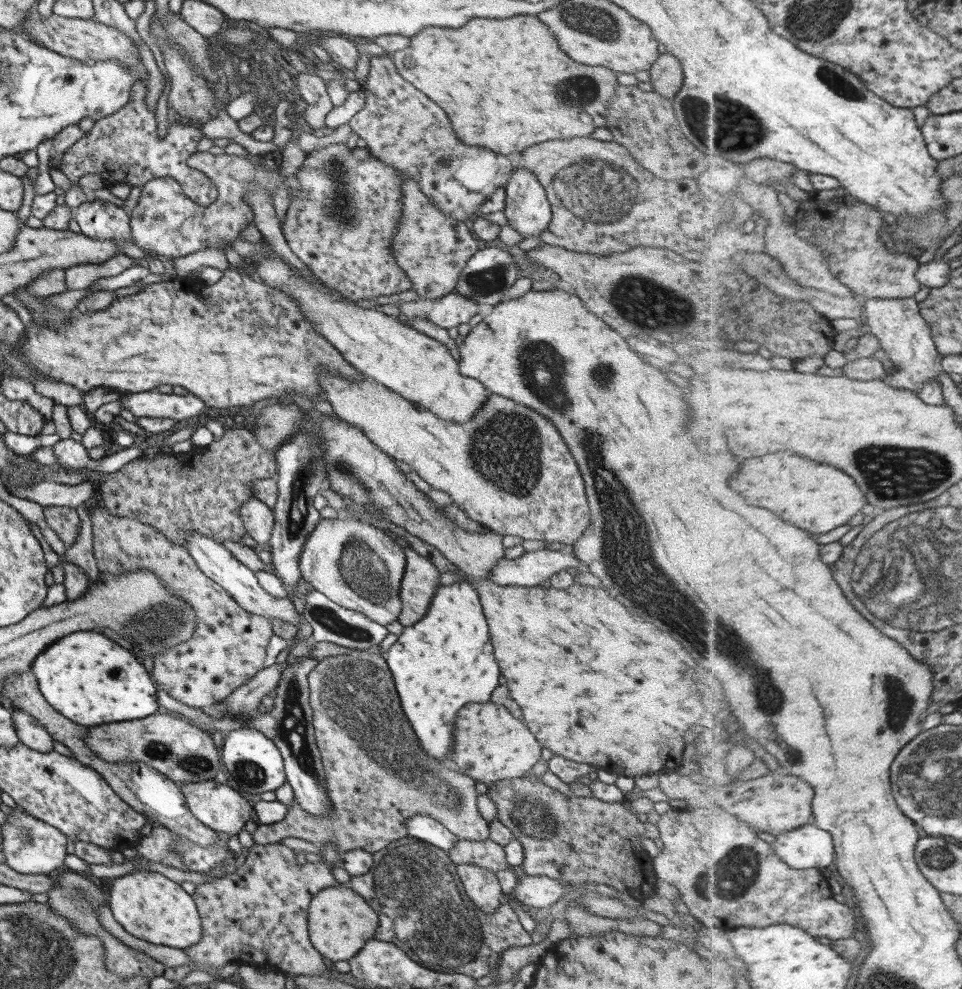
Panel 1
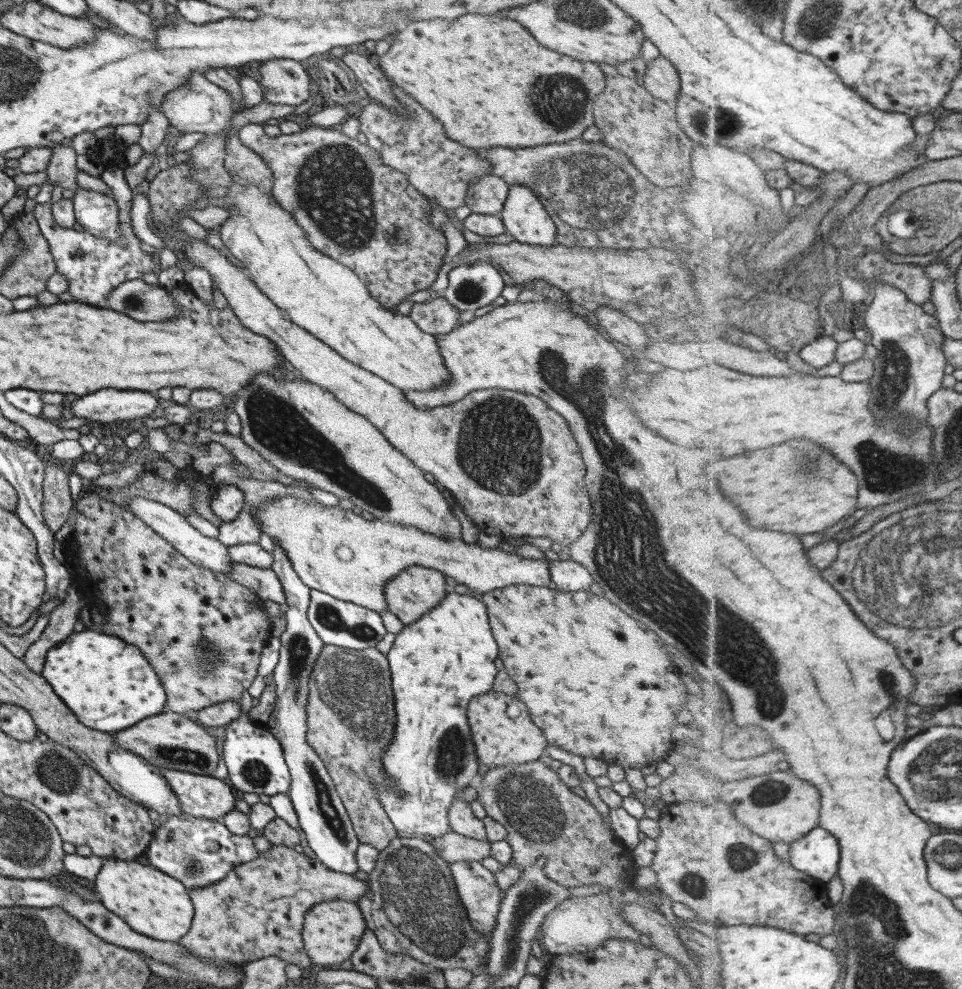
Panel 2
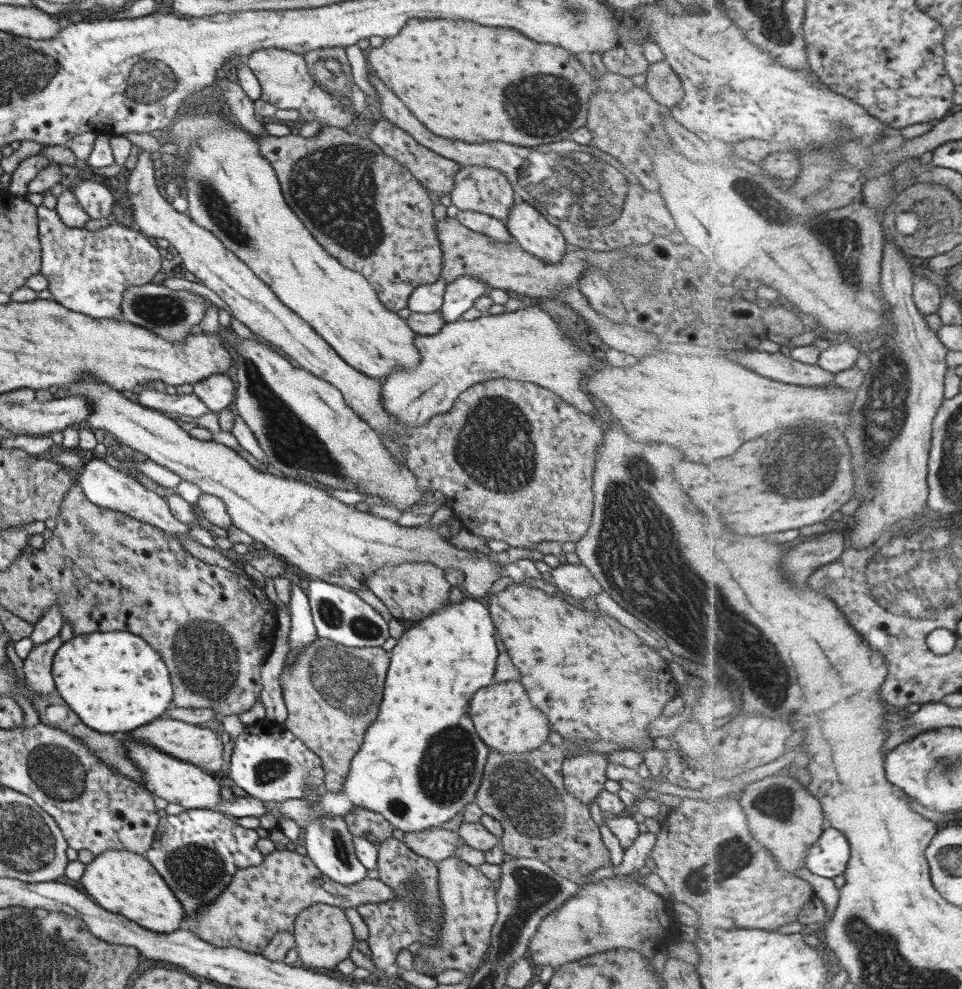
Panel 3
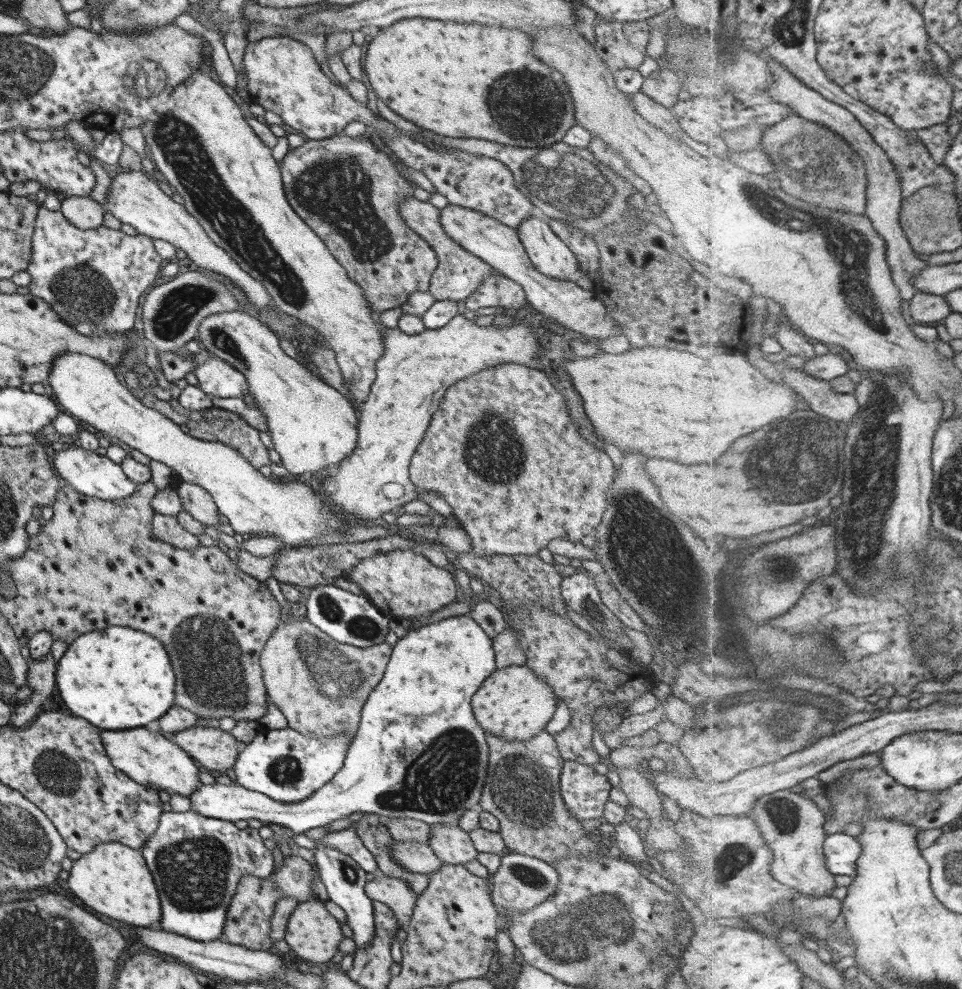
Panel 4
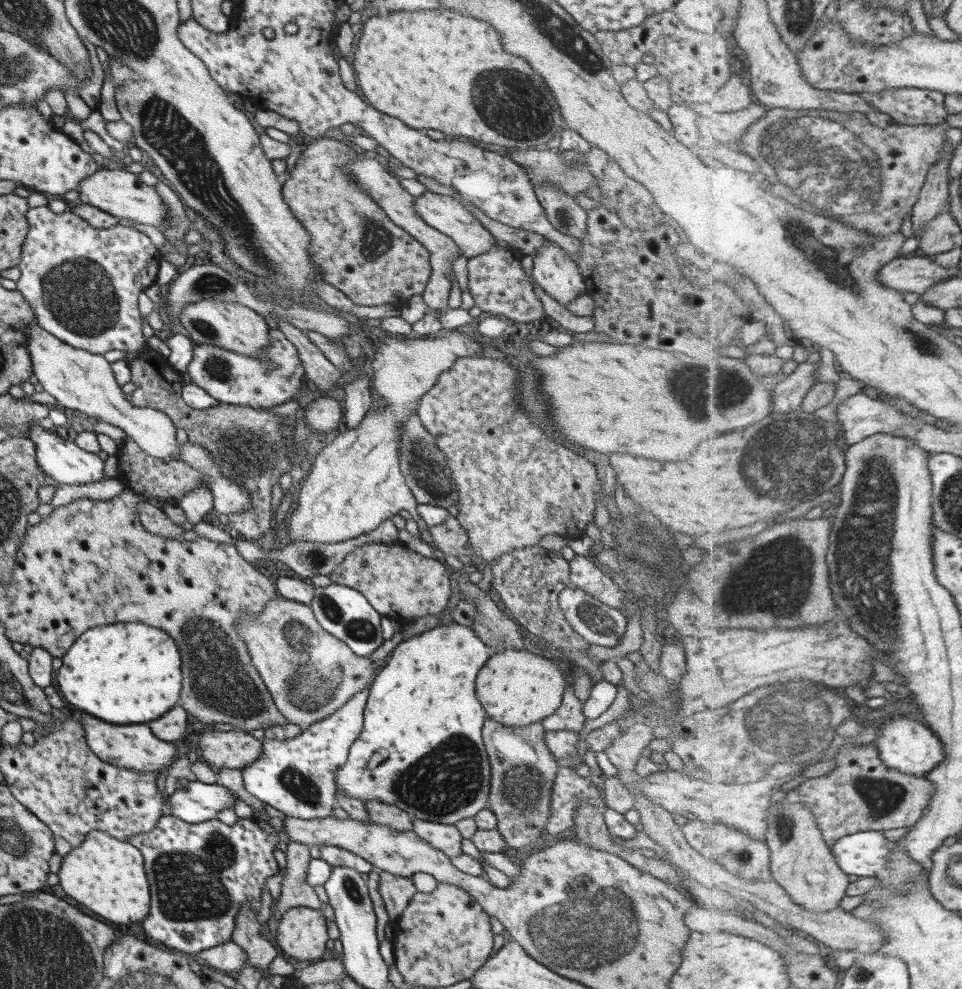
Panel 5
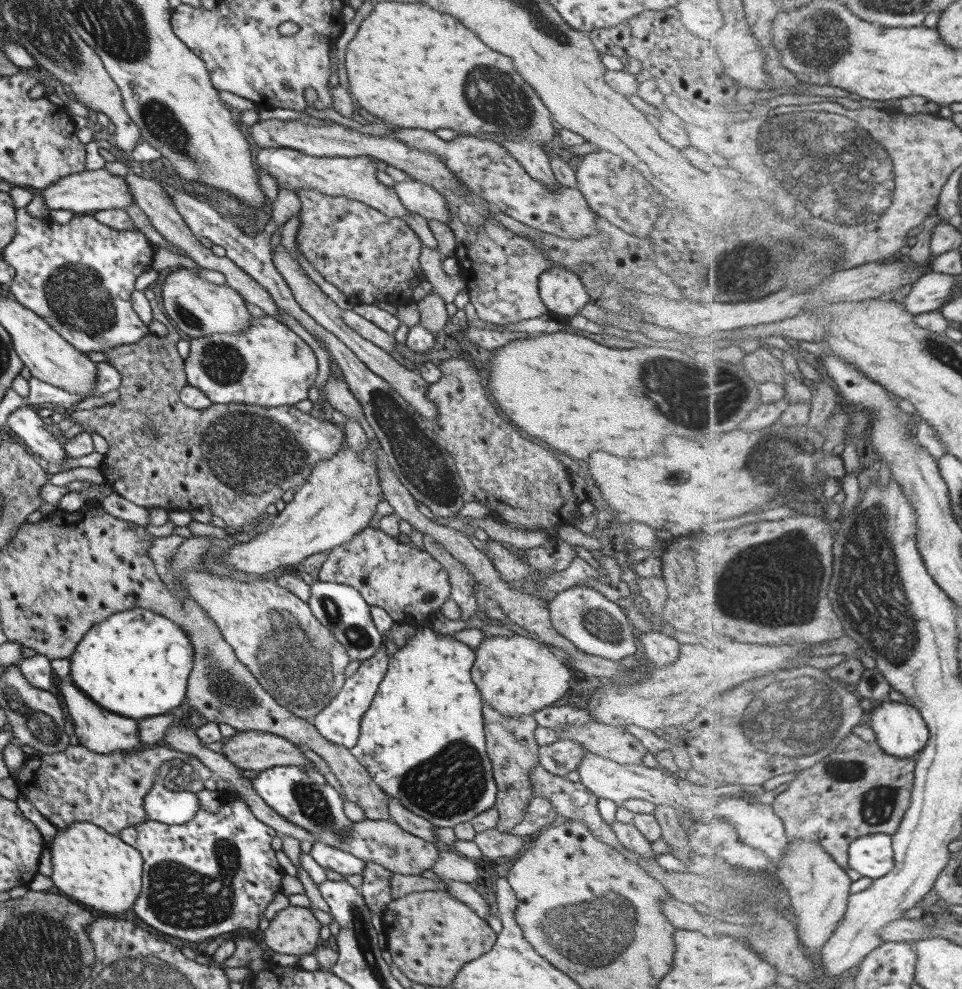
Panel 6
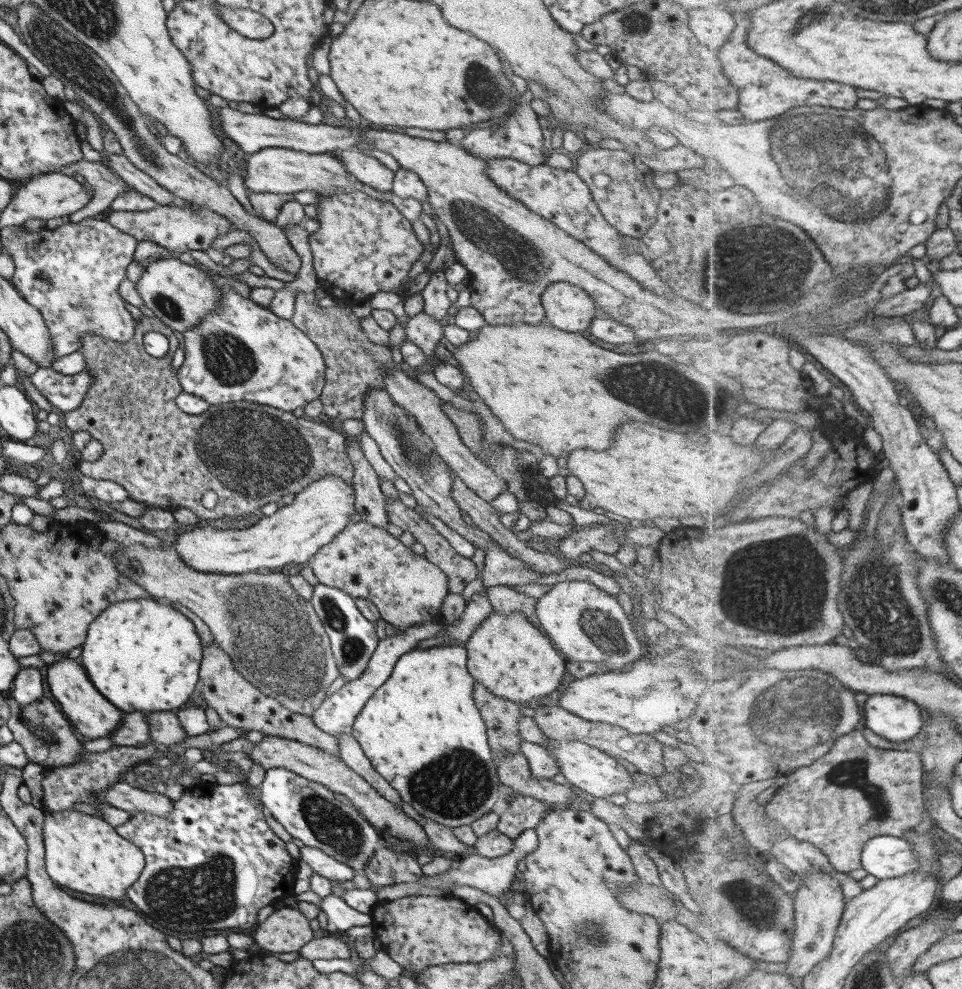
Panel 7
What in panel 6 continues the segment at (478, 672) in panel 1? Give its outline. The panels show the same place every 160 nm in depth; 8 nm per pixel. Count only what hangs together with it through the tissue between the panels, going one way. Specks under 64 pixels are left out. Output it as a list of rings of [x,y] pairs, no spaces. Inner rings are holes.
[[[429,624],[419,625],[415,636],[407,639],[407,642],[400,646],[391,657],[388,658],[388,667],[377,686],[377,691],[371,700],[367,710],[360,720],[359,734],[356,743],[348,751],[358,759],[363,768],[368,772],[371,780],[382,789],[384,794],[396,798],[397,802],[421,818],[427,820],[436,828],[452,828],[460,822],[467,822],[470,818],[485,812],[494,806],[496,799],[496,786],[492,777],[490,760],[486,755],[484,745],[484,726],[482,721],[482,699],[478,689],[471,682],[470,668],[474,661],[474,649],[451,637],[437,636]],[[156,781],[151,790],[143,797],[142,807],[147,820],[167,825],[189,822],[198,811],[199,802],[195,793],[182,787],[177,791],[169,791]]]

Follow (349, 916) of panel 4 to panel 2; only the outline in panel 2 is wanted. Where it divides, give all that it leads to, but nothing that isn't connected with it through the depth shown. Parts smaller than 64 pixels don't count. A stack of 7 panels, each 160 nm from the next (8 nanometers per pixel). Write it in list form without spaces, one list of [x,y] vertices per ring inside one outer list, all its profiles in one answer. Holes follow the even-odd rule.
[[[277,543],[272,545],[273,564],[270,570],[279,580],[284,593],[285,602],[282,609],[287,624],[285,624],[285,631],[279,637],[278,661],[271,671],[273,685],[275,685],[275,704],[265,725],[282,748],[282,758],[290,774],[286,795],[295,811],[301,837],[305,838],[315,858],[330,871],[352,875],[358,870],[354,854],[360,842],[352,830],[348,814],[343,808],[324,764],[306,739],[308,678],[324,644],[307,621],[310,590],[293,572],[285,552],[278,547]]]

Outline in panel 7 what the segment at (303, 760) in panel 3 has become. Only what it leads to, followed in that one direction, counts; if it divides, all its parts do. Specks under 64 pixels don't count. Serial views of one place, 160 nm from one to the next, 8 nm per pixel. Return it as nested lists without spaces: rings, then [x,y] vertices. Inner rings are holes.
[[[446,623],[417,624],[403,630],[403,632],[399,632],[399,635],[378,639],[375,650],[371,653],[365,668],[361,671],[358,678],[351,680],[351,682],[344,683],[337,692],[333,692],[331,696],[326,696],[321,704],[312,712],[310,717],[312,718],[313,724],[331,736],[337,736],[338,734],[350,734],[355,717],[359,714],[363,705],[367,703],[367,700],[371,698],[373,692],[385,683],[385,680],[387,680],[387,677],[392,671],[395,661],[404,652],[415,648],[419,640],[437,637],[439,636],[439,633],[441,633],[441,631],[445,631],[445,628],[447,627],[451,626]],[[268,768],[265,770],[262,782],[255,790],[257,791],[258,801],[262,804],[266,814],[271,815],[292,838],[301,840],[305,846],[318,848],[322,853],[337,860],[337,862],[347,864],[355,872],[361,872],[367,859],[382,844],[382,835],[370,825],[370,822],[367,822],[365,817],[355,809],[335,799],[333,791],[315,781],[295,775],[294,772],[288,771],[286,768]]]

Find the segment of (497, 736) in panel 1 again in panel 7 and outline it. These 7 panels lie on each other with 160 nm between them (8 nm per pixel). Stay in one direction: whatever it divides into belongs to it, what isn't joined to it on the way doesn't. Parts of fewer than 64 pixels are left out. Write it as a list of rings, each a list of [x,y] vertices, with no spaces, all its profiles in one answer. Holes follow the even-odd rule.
[[[491,610],[489,617],[485,618],[477,629],[464,642],[467,660],[466,669],[475,683],[482,685],[491,695],[510,702],[527,703],[535,705],[541,697],[551,694],[563,684],[563,667],[565,660],[561,654],[550,645],[547,637],[539,633],[539,630],[531,626],[531,623],[521,613],[511,613],[507,617],[499,615]]]

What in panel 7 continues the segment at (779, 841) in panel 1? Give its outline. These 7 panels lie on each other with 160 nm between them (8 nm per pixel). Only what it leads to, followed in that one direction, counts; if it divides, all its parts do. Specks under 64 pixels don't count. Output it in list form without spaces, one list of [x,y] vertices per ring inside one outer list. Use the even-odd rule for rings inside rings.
[[[876,836],[862,849],[863,869],[879,880],[912,874],[922,866],[913,845],[903,837]]]

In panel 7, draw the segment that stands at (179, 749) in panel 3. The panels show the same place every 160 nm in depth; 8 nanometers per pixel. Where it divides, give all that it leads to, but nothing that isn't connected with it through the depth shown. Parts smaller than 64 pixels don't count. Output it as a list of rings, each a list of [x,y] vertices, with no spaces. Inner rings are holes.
[[[264,735],[261,741],[253,745],[247,755],[252,762],[259,764],[264,770],[268,768],[286,768],[288,771],[294,772],[295,775],[315,781],[334,793],[342,794],[357,808],[357,812],[363,815],[365,820],[370,822],[370,825],[381,835],[399,840],[407,840],[407,842],[411,842],[417,848],[436,849],[425,837],[425,830],[423,828],[418,826],[409,816],[405,815],[401,809],[391,804],[391,801],[379,796],[379,793],[375,792],[373,787],[367,784],[366,780],[363,780],[363,777],[353,772],[343,761],[329,752],[323,752],[314,746],[307,746],[296,740]]]

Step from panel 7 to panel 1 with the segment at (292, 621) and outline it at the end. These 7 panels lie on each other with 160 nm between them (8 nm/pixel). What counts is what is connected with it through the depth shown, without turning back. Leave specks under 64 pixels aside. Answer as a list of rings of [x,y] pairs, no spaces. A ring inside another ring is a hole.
[[[350,651],[347,654],[330,656],[317,662],[306,674],[306,679],[309,686],[308,699],[311,700],[312,707],[314,741],[320,752],[326,777],[331,781],[326,790],[331,802],[331,816],[317,819],[293,804],[283,820],[274,824],[257,825],[251,836],[255,843],[273,844],[293,837],[311,842],[319,852],[324,850],[326,842],[330,842],[343,853],[355,849],[374,853],[395,840],[407,837],[406,820],[416,814],[430,816],[458,839],[488,839],[488,822],[483,820],[476,807],[476,781],[447,769],[443,763],[423,754],[415,740],[415,734],[411,732],[409,722],[399,708],[392,676],[382,654]]]

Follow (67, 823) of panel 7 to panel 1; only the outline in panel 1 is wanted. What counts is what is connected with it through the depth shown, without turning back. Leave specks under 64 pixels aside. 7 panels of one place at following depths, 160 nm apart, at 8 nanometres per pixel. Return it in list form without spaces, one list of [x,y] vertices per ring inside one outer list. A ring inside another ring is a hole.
[[[133,871],[106,881],[109,885],[107,904],[113,918],[121,925],[121,928],[131,936],[144,940],[149,944],[161,944],[171,948],[185,949],[198,944],[201,940],[201,923],[196,904],[192,896],[185,893],[179,883],[169,880],[157,872]]]

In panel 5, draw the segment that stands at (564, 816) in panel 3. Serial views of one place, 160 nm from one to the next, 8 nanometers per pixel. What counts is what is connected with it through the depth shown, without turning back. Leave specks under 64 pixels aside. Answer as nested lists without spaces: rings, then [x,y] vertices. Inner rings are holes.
[[[485,718],[481,738],[490,764],[490,785],[486,808],[496,818],[496,832],[506,842],[508,851],[527,850],[545,836],[543,824],[550,813],[550,794],[559,766],[544,741],[540,722],[527,726],[504,726]]]

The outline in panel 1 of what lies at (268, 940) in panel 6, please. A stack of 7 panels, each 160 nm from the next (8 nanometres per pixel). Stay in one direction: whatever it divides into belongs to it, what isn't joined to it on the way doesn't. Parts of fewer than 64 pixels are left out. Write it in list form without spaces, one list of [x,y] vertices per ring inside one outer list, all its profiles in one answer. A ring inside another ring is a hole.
[[[339,883],[322,888],[312,896],[308,906],[307,928],[310,943],[322,957],[334,962],[348,961],[355,956],[369,939],[374,938],[377,925],[377,913],[347,884]]]

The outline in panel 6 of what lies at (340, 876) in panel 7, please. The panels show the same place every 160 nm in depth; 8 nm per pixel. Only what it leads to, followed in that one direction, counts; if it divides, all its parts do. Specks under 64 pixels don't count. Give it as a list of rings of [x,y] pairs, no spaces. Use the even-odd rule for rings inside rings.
[[[319,841],[311,845],[309,855],[322,868],[335,871],[343,876],[361,874],[365,863],[347,851],[342,851]]]

